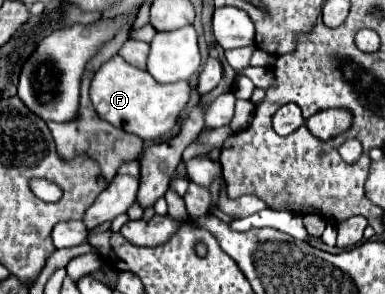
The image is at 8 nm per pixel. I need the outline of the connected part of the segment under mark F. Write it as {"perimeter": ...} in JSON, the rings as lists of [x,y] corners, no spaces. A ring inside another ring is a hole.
{"perimeter":[[[115,55],[111,57],[91,79],[91,91],[89,91],[89,97],[91,97],[91,103],[97,111],[97,115],[101,119],[105,119],[107,123],[127,131],[127,133],[133,133],[137,137],[141,137],[143,141],[155,141],[159,137],[163,137],[175,123],[177,123],[177,117],[179,113],[185,109],[187,101],[189,101],[189,95],[191,95],[191,87],[187,81],[175,81],[175,83],[157,83],[147,71],[143,69],[137,69],[133,65],[129,65],[123,57]]]}

